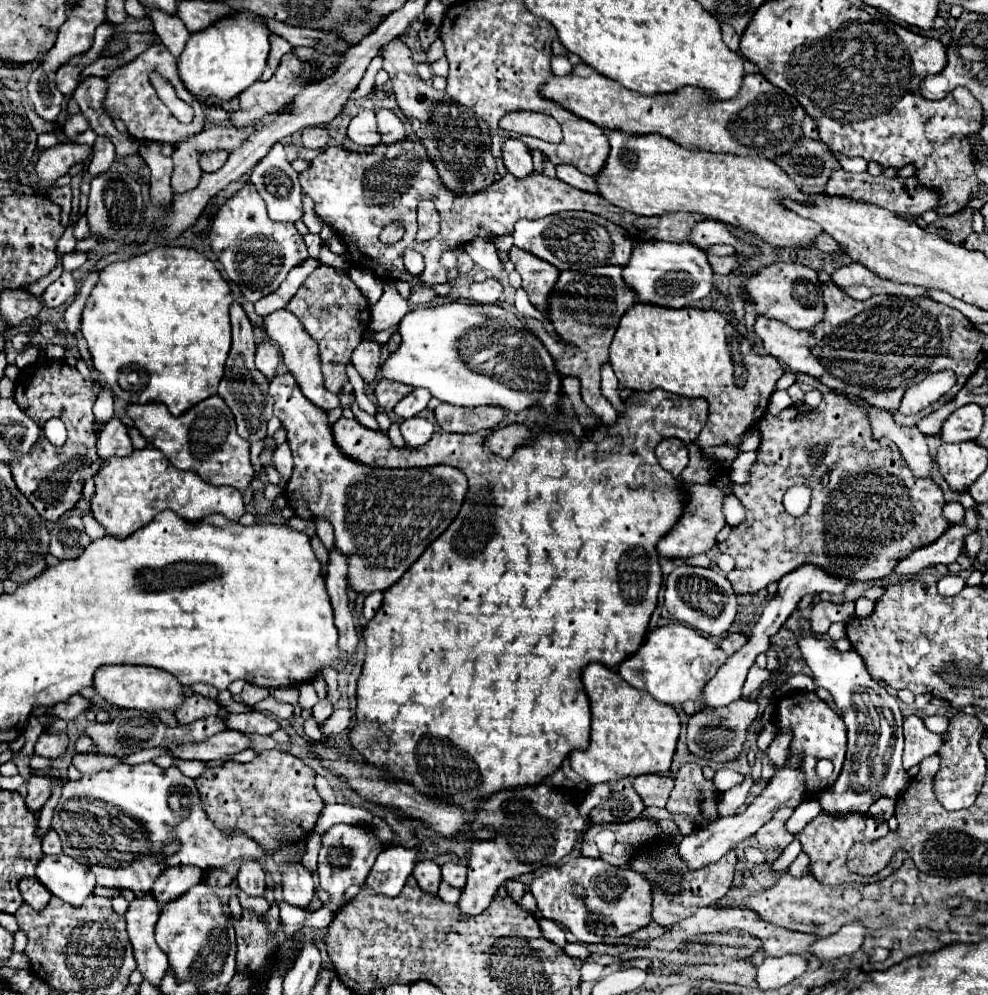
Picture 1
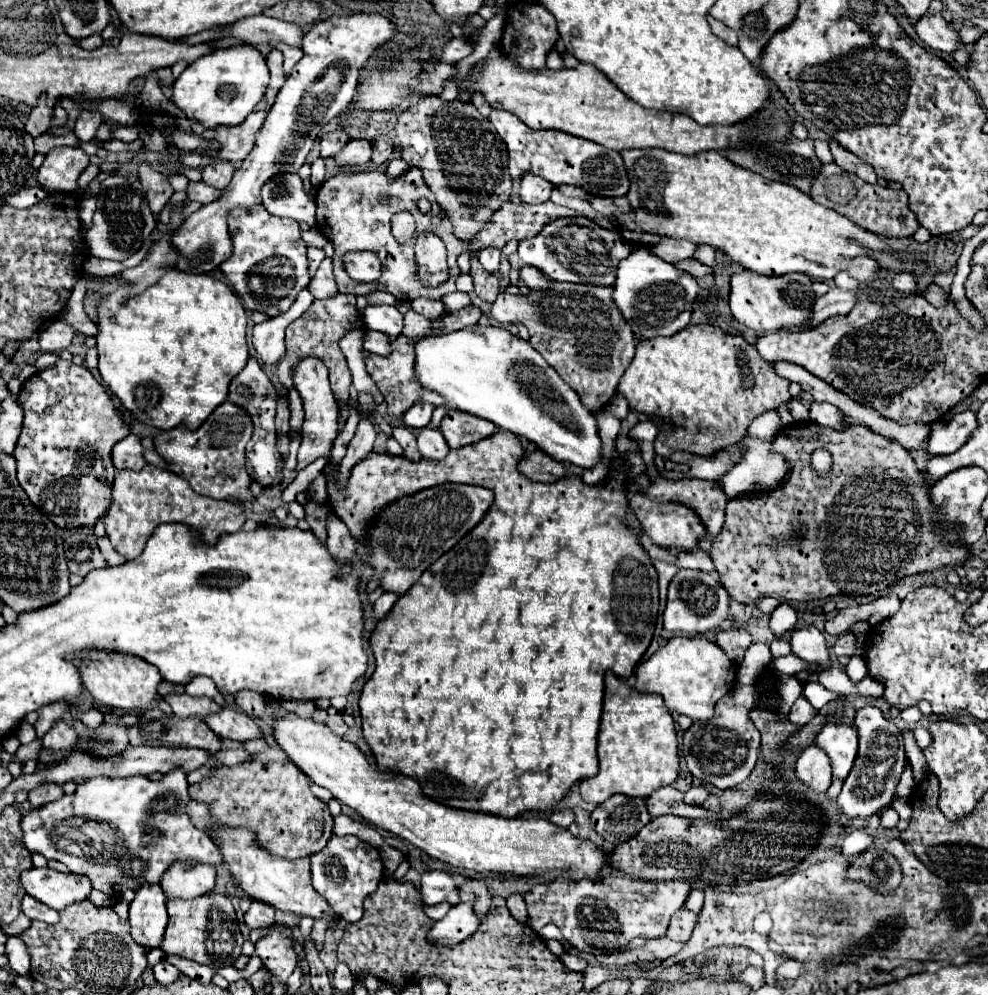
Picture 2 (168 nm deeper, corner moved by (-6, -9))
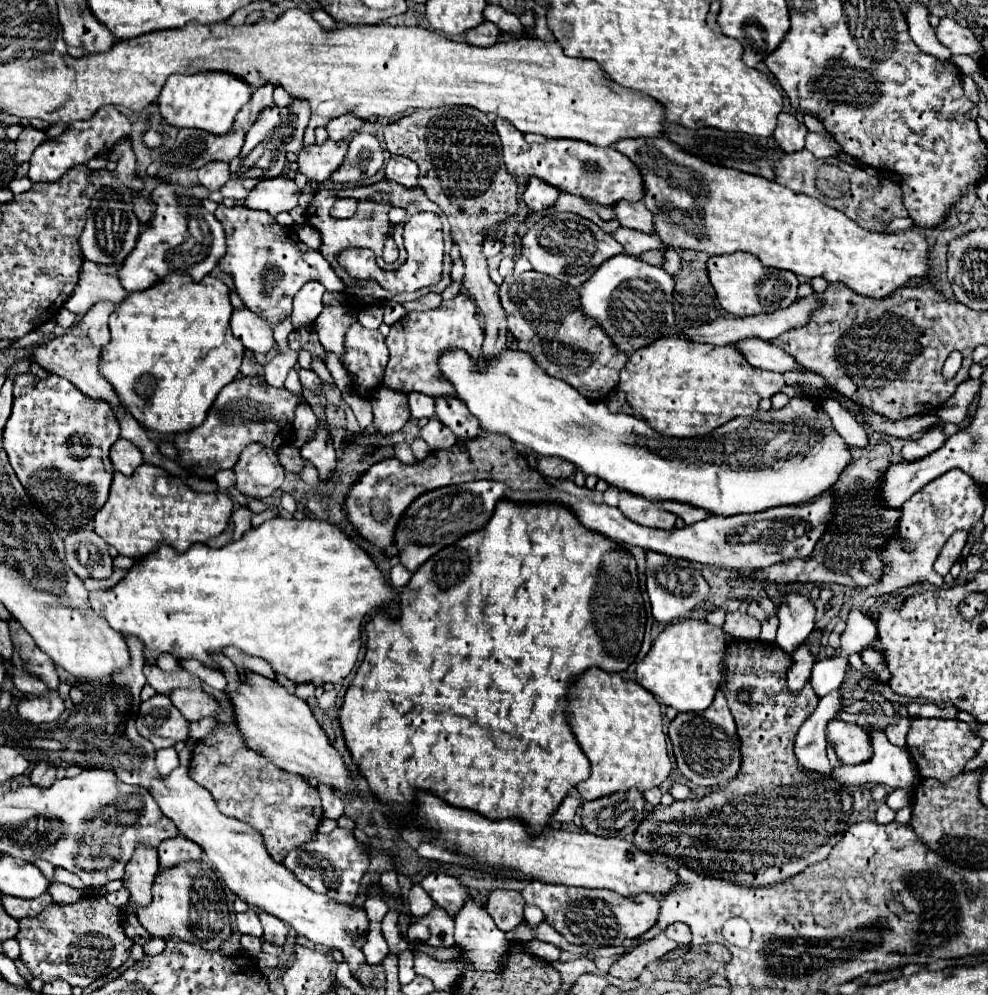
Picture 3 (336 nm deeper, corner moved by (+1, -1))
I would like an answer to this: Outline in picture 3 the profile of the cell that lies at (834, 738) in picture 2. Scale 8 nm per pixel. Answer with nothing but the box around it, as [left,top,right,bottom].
[826,719,872,765]

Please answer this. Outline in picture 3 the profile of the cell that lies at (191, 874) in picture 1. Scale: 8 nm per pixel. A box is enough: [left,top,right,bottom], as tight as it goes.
[158,837,202,871]

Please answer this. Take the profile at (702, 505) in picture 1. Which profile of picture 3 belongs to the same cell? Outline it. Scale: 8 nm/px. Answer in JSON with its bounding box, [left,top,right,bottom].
[618,497,676,529]

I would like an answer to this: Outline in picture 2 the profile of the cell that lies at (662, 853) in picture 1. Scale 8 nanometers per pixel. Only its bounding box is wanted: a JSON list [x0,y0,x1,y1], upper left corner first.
[667,909,697,943]

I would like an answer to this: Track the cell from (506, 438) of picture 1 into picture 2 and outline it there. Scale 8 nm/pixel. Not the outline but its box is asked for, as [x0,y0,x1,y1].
[519,451,567,483]

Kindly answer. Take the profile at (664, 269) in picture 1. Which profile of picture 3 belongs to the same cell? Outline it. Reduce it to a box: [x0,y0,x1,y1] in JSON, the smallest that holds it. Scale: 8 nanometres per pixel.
[580,253,676,355]

